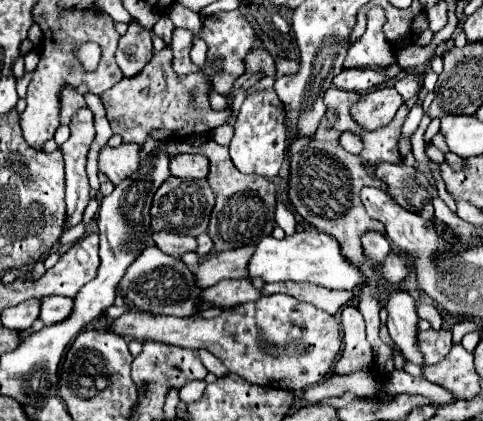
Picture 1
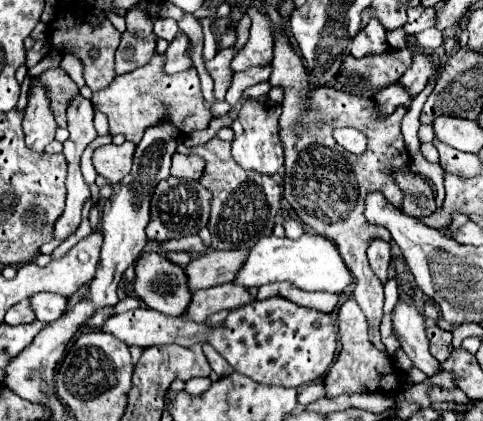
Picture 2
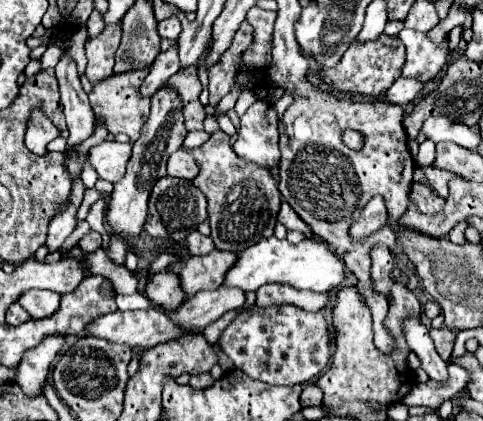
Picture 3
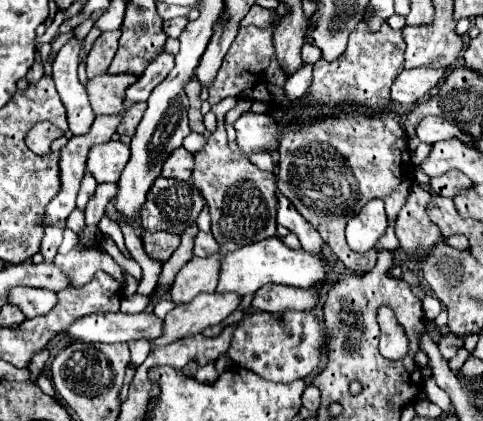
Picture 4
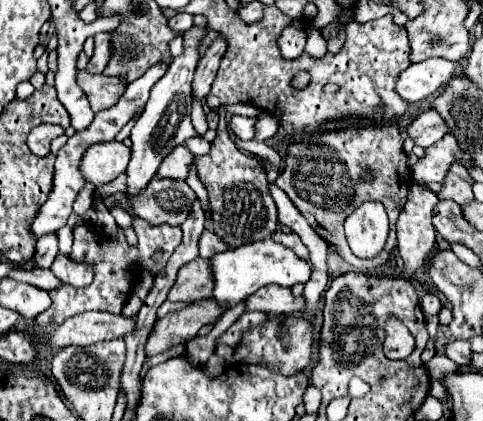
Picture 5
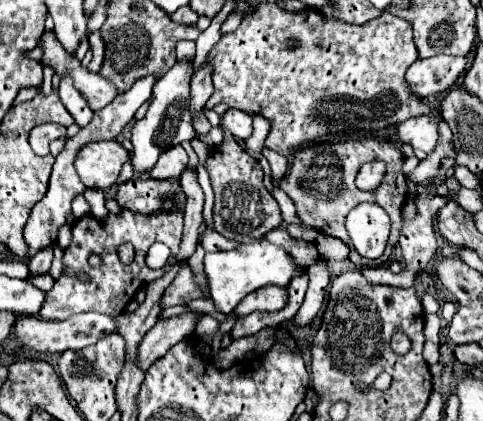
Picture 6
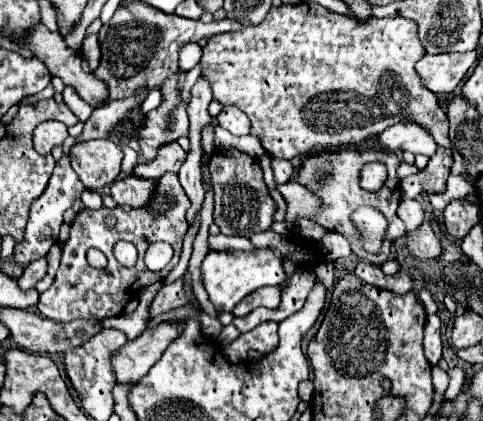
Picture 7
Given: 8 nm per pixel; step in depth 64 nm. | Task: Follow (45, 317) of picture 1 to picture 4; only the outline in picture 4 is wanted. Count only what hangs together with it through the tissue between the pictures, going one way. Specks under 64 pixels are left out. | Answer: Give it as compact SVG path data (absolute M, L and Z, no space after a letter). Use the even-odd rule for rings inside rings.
M12 288L8 294L8 302L16 304L26 318L36 318L48 314L56 306L56 294L40 288Z

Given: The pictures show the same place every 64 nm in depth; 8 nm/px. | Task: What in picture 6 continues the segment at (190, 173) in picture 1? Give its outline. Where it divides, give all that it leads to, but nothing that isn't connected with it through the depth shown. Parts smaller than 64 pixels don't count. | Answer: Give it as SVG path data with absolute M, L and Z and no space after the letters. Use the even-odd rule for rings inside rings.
M176 146L176 148L170 148L168 152L160 154L160 160L148 172L148 178L158 178L158 180L180 178L186 166L188 166L188 154L182 146Z

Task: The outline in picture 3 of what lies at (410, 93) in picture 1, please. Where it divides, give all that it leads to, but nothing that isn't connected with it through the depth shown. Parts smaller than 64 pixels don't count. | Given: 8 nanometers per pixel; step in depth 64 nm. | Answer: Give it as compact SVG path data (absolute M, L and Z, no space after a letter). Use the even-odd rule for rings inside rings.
M404 28L400 32L400 40L406 46L406 64L402 76L432 80L446 66L450 56L448 38L440 46L434 46L424 32Z

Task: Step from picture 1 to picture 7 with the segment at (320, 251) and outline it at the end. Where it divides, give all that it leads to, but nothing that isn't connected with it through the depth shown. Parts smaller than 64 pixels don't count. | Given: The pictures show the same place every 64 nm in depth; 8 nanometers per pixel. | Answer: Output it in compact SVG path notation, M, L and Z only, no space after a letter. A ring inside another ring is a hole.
M256 248L252 252L244 250L224 250L224 252L208 252L202 262L202 282L208 290L210 302L216 312L232 312L232 308L250 292L262 286L284 284L284 258L272 248Z

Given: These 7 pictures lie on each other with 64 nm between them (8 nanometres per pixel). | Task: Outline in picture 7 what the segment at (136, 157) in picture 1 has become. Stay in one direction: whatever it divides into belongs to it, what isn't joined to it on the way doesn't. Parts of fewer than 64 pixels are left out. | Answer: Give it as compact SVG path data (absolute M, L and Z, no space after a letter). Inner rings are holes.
M88 140L72 146L72 168L78 172L80 180L88 190L100 190L110 186L118 174L122 164L122 148L106 140Z

